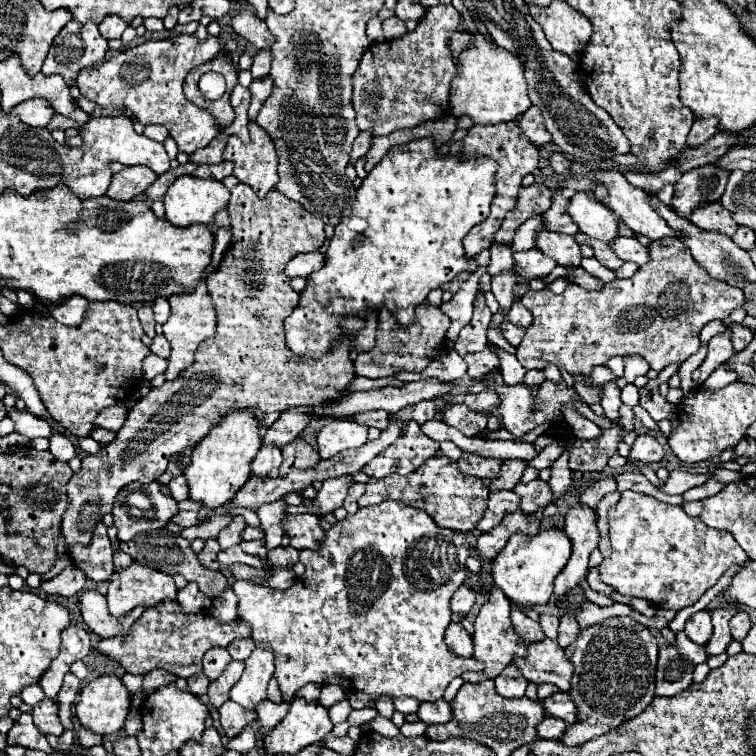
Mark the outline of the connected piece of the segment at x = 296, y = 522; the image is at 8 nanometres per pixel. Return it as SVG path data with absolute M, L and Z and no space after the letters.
M288 514L284 518L284 530L290 536L290 546L296 550L302 548L320 548L320 542L324 538L324 530L320 528L320 518L316 516L292 516Z

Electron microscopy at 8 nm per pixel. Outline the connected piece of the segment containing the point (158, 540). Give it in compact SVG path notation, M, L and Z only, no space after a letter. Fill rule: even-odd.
M166 528L156 530L156 532L144 532L140 536L134 536L130 542L122 542L120 544L120 550L126 552L126 554L130 554L136 562L144 562L144 564L152 566L154 570L160 570L164 574L180 574L186 580L196 582L200 586L200 592L204 592L210 598L220 596L226 590L226 578L224 578L224 574L220 574L216 570L204 568L198 562L194 550L190 548L190 540L184 540L180 534L174 534L174 532L166 530Z

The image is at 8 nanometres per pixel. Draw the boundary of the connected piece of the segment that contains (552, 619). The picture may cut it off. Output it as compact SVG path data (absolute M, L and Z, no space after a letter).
M540 614L540 626L542 626L542 632L546 634L546 638L556 638L558 636L558 618L556 616Z

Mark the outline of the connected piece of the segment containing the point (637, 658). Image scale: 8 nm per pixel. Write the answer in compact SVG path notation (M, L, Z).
M594 624L580 630L574 644L564 648L564 652L576 668L570 696L578 708L578 722L564 732L564 744L576 746L600 734L608 734L612 728L636 718L652 702L658 642L648 628L626 630L608 624Z

